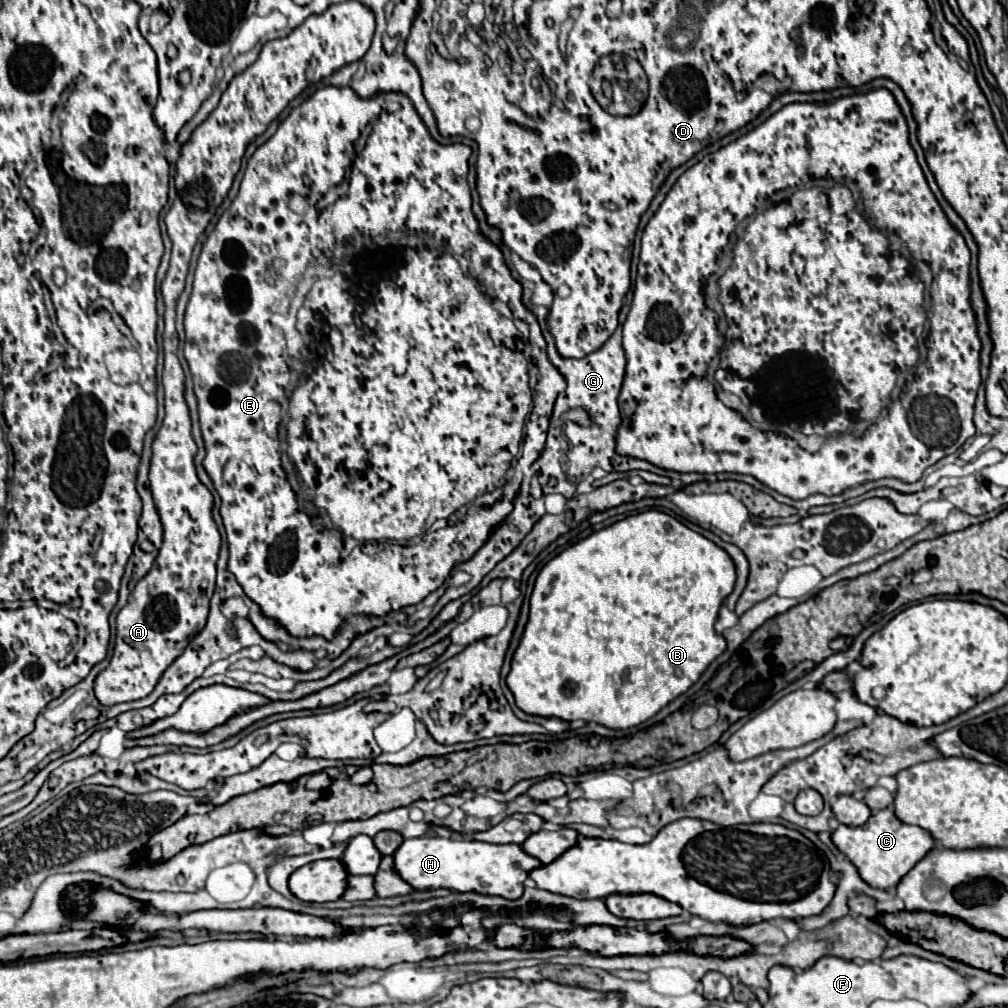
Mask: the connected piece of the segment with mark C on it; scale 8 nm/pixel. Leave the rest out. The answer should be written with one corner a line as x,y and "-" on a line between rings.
892,809
874,811
870,819
860,827
840,825
836,831
832,831
832,841
840,853
844,853
846,859
856,867
858,875
870,887
878,889
896,887
898,879
902,879
902,875
906,875
906,871
910,871
936,845
926,829
902,823

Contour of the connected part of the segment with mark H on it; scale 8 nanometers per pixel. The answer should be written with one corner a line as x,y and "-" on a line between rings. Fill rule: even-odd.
414,837
404,839
394,851
396,873
414,889
454,889
454,891
478,891
486,895
500,895
506,899
518,899
524,891
524,881
534,867
540,867
538,859
526,855
520,845
492,845
466,839
444,837

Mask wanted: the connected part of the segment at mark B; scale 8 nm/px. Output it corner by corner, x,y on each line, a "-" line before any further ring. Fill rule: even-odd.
644,511
638,515
630,515
622,521
616,521
586,539
578,541
576,545
564,549
560,555
550,559
538,573
534,591
530,595
530,613
528,623
522,633
520,645
512,657
512,667
506,677
506,685
514,693
516,705
530,715
540,717
558,717
564,721
594,721
608,729
630,729
636,727
650,717
654,717
664,705
668,705
672,699
688,691
698,677
704,673
704,669
724,653
726,639
714,631
714,623
718,617
718,609
724,603
726,595
734,589
734,563
730,563
730,557
726,551
722,551
716,543
702,537
700,533
688,529
674,517
662,513
662,511

